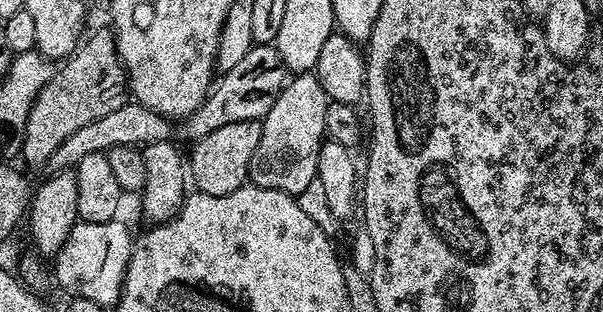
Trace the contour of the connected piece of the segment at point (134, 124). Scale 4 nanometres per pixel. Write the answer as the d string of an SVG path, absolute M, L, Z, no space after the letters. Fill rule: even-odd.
M255 44L251 51L234 65L234 68L223 72L220 78L222 79L220 81L218 79L211 88L204 104L176 124L140 103L135 101L124 103L121 108L114 109L105 117L84 125L77 133L72 133L42 165L42 171L45 171L43 174L51 177L59 172L71 170L80 163L82 157L86 157L86 153L107 152L115 146L144 147L151 143L171 142L173 139L180 143L183 143L182 141L195 143L208 133L234 121L261 120L272 107L274 94L277 94L284 85L286 72L275 46Z

